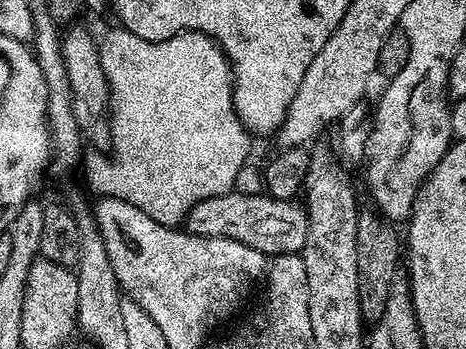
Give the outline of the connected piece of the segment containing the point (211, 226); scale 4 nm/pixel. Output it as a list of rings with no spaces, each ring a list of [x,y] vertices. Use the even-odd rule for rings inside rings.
[[[234,190],[207,198],[186,214],[184,231],[195,236],[231,238],[235,242],[243,242],[243,246],[259,250],[267,258],[282,256],[285,252],[300,253],[309,229],[308,211],[293,200],[277,200],[268,194],[260,195],[252,196],[249,192]]]

